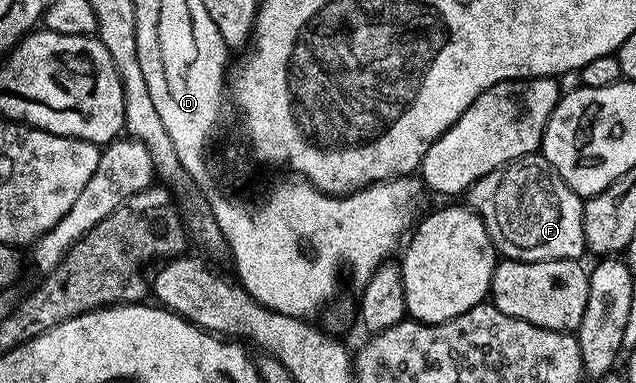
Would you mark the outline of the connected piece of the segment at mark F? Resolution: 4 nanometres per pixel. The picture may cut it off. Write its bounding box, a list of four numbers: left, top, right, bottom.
[465,153,587,262]

